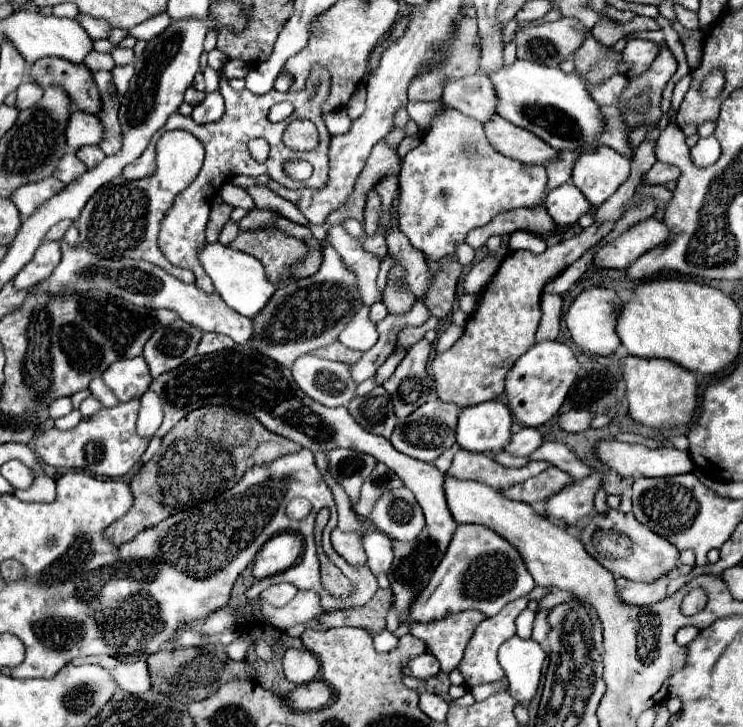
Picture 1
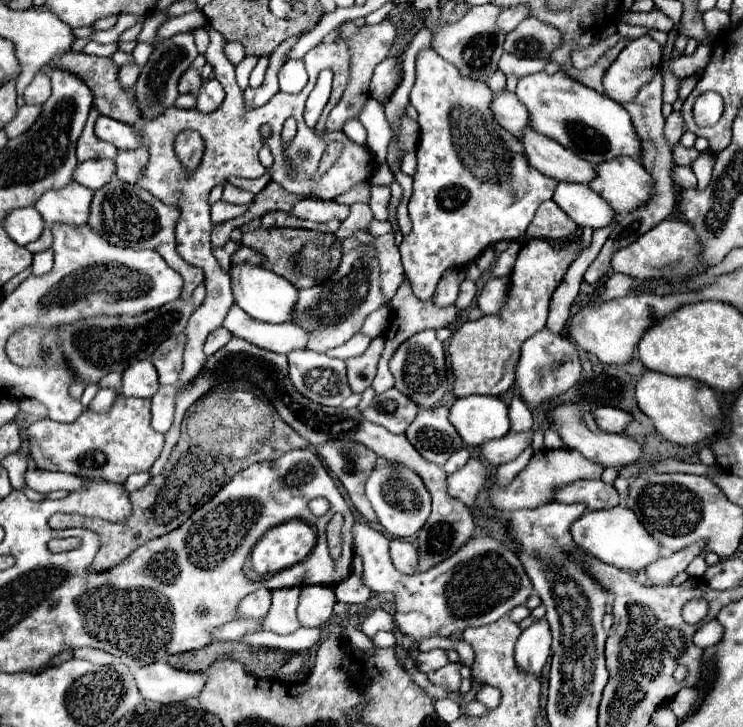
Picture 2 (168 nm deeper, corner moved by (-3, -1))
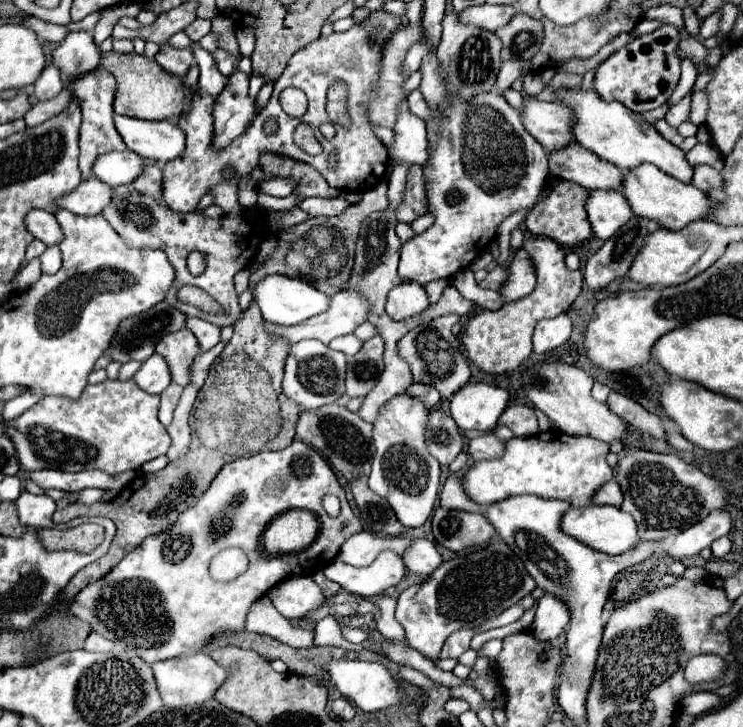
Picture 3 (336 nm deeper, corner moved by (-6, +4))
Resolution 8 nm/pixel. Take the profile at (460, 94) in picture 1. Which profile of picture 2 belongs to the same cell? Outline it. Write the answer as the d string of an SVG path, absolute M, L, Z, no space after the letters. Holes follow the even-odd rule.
M504 90L496 94L492 102L492 112L496 114L496 120L500 122L500 126L504 126L514 136L520 136L526 128L530 128L528 110L524 108L524 104L518 100L514 92Z

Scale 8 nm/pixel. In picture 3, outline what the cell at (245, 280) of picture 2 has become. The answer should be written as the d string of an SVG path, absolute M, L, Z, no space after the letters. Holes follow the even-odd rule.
M267 275L255 285L253 301L259 305L265 321L279 325L299 325L301 321L327 311L331 299L301 279L293 279L287 275Z

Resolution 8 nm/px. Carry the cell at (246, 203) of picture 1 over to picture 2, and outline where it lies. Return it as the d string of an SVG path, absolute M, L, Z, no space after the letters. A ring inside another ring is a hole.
M226 184L222 200L228 202L228 204L250 204L254 200L254 194L246 192L246 190L240 190L240 188L232 186L232 184Z

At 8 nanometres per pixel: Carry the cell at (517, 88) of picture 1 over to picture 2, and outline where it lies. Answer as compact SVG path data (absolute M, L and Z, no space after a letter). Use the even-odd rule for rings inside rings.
M546 72L524 76L518 80L516 96L528 108L530 124L536 132L560 142L564 148L572 150L594 166L618 156L630 156L634 160L642 156L640 138L632 126L630 114L608 96L572 82L572 78L568 78L564 72L556 72L552 76Z

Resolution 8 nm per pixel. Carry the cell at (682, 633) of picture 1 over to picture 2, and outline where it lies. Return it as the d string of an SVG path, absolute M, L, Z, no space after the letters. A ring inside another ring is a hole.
M712 620L712 622L706 622L702 624L696 634L694 634L694 642L700 646L700 648L710 648L714 644L718 644L722 640L722 624L718 620Z

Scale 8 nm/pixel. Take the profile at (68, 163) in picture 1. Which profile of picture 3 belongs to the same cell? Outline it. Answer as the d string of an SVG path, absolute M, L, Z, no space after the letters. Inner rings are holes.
M113 151L113 153L105 153L101 157L97 157L95 165L93 165L93 175L111 185L123 185L123 183L133 183L135 177L143 171L143 157L139 157L133 151Z

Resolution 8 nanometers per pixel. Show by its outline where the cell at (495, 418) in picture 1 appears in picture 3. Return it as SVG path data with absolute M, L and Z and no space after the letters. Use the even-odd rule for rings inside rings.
M467 383L451 397L451 417L461 431L493 431L509 405L509 393L487 383Z

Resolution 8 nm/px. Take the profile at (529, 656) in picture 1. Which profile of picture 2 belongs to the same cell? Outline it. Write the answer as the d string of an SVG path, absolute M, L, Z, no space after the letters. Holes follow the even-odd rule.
M546 618L534 622L530 628L522 632L522 636L516 642L516 664L524 672L534 672L540 674L542 666L546 664L550 656L550 626Z

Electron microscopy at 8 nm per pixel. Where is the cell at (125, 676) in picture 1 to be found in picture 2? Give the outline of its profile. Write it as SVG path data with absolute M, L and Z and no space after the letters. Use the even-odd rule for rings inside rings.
M154 662L136 672L140 694L158 704L182 702L200 694L208 680L208 672L186 672L170 666L168 662Z

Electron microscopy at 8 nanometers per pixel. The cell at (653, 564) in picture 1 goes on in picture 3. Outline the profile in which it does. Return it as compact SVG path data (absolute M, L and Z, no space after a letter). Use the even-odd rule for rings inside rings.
M587 505L579 509L569 509L561 519L561 529L567 535L579 539L581 543L597 551L603 551L607 555L621 555L627 549L635 549L635 545L641 543L635 519L629 513L623 513L623 509L615 505Z

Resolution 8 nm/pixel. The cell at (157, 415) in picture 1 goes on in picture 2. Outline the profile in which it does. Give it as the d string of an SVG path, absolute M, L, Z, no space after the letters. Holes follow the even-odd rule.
M160 386L156 396L152 398L152 428L156 432L168 432L174 418L174 402L176 402L176 386Z

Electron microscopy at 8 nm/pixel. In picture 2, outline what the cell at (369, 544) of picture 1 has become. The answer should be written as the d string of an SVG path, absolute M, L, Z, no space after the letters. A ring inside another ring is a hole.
M392 538L390 542L390 556L392 556L392 564L402 572L402 574L416 574L418 568L418 550L414 544L400 540L400 538Z

